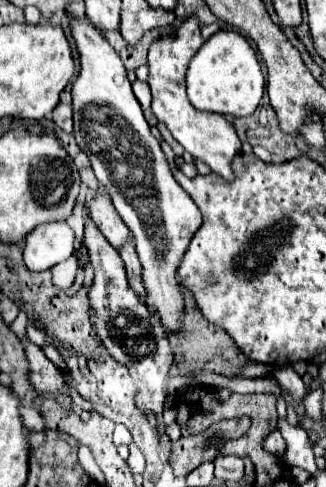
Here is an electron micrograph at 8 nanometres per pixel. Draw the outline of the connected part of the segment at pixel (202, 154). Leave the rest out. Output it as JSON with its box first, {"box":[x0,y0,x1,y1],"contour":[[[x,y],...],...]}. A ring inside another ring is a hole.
{"box":[147,17,241,181],"contour":[[[189,17],[177,29],[175,37],[159,39],[151,45],[151,51],[148,52],[147,57],[149,67],[147,82],[152,94],[151,109],[153,109],[155,117],[167,125],[171,135],[185,147],[187,153],[191,153],[195,159],[209,165],[213,173],[231,181],[233,179],[231,161],[241,149],[241,141],[239,141],[233,125],[223,115],[203,115],[201,111],[195,111],[195,107],[191,107],[186,92],[187,65],[195,57],[195,53],[199,51],[201,45],[203,45],[203,39],[199,33],[197,17]]]}

